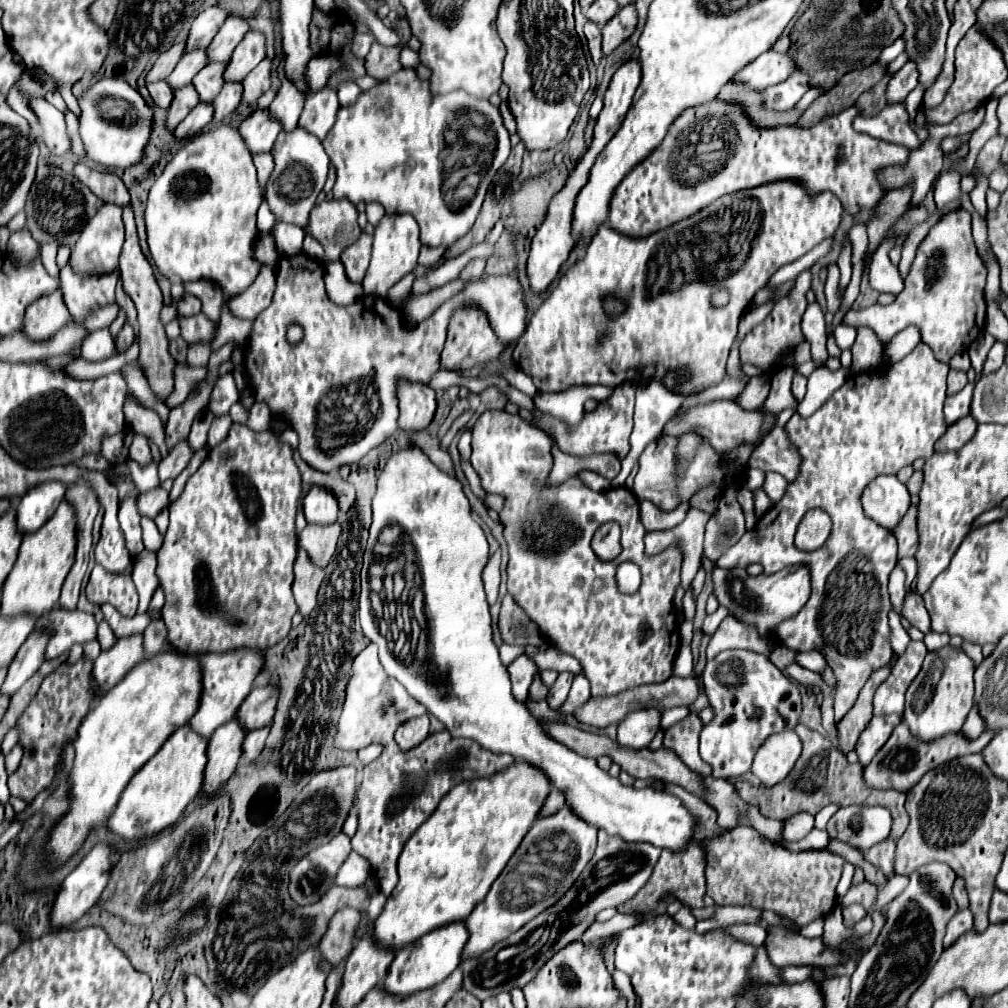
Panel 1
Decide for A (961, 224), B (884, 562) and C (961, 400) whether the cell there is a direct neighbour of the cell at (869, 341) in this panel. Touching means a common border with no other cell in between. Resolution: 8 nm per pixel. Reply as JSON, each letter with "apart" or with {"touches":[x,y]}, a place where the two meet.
{"A":{"touches":[872,330]},"B":{"touches":[867,371]},"C":"apart"}

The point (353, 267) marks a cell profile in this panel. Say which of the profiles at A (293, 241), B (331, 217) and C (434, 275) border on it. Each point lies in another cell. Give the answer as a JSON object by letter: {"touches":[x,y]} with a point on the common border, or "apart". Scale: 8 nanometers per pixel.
{"A":"apart","B":{"touches":[349,244]},"C":"apart"}

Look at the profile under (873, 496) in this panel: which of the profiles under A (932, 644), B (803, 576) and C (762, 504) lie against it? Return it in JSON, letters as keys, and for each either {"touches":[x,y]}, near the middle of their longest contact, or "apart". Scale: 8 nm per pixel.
{"A":"apart","B":"apart","C":"apart"}

